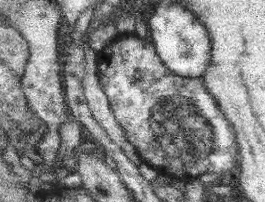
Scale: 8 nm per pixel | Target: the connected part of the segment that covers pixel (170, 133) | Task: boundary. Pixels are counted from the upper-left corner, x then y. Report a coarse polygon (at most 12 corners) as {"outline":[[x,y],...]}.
{"outline":[[152,38],[98,51],[111,111],[139,156],[186,181],[227,175],[233,123],[203,78]]}

